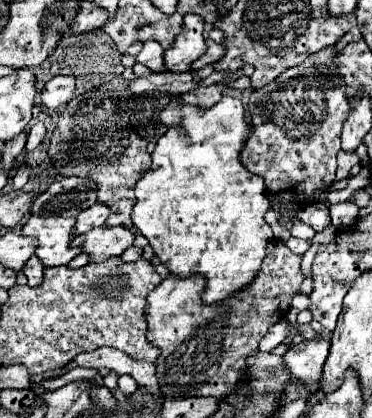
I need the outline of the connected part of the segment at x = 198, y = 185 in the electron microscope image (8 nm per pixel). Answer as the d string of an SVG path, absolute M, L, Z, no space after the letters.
M223 95L211 109L179 105L179 97L171 97L159 119L167 131L151 154L152 164L147 175L135 185L137 203L131 213L133 227L149 239L155 255L171 273L179 277L201 273L207 277L207 289L203 293L205 303L223 301L253 281L251 277L257 275L265 257L265 247L273 239L273 231L263 219L271 209L271 202L265 197L265 183L241 163L241 149L245 139L253 133L253 125L245 121L243 103L231 95Z

